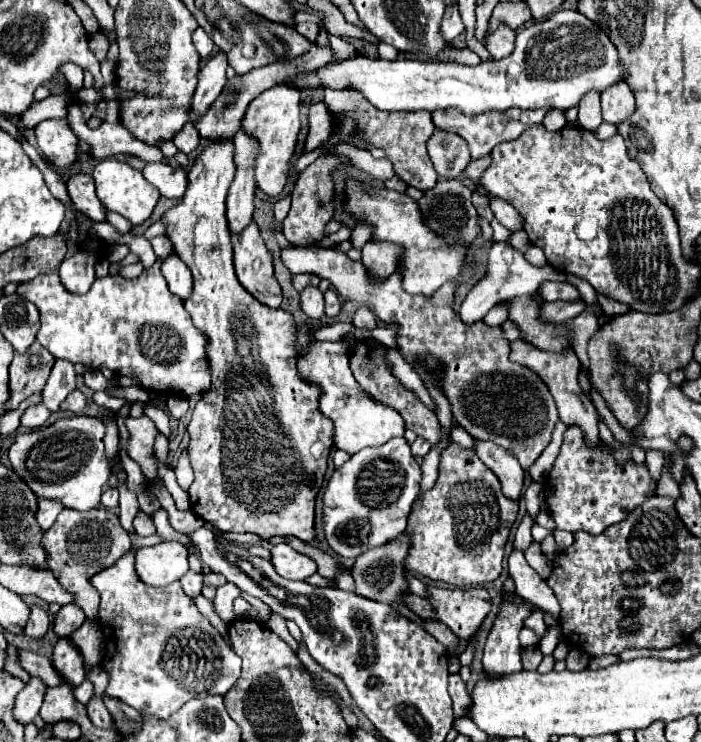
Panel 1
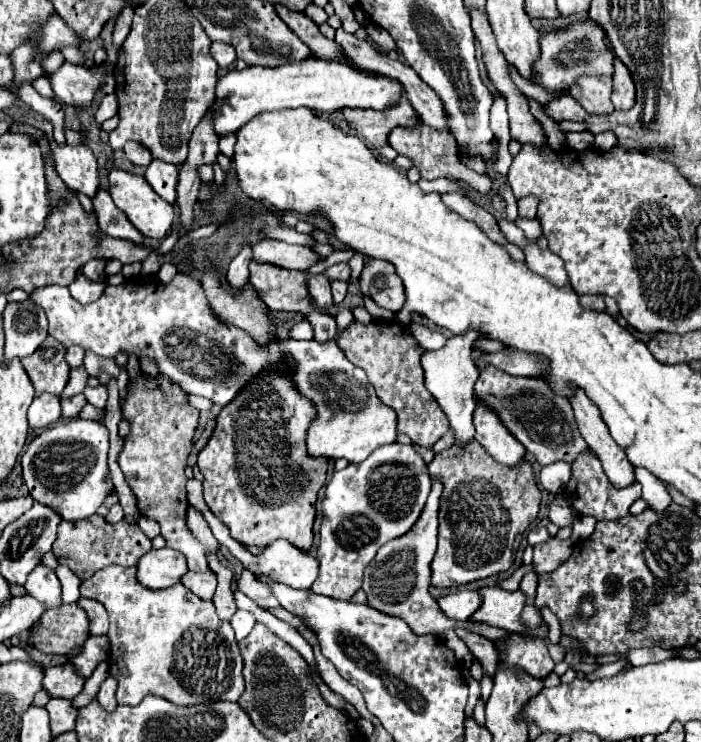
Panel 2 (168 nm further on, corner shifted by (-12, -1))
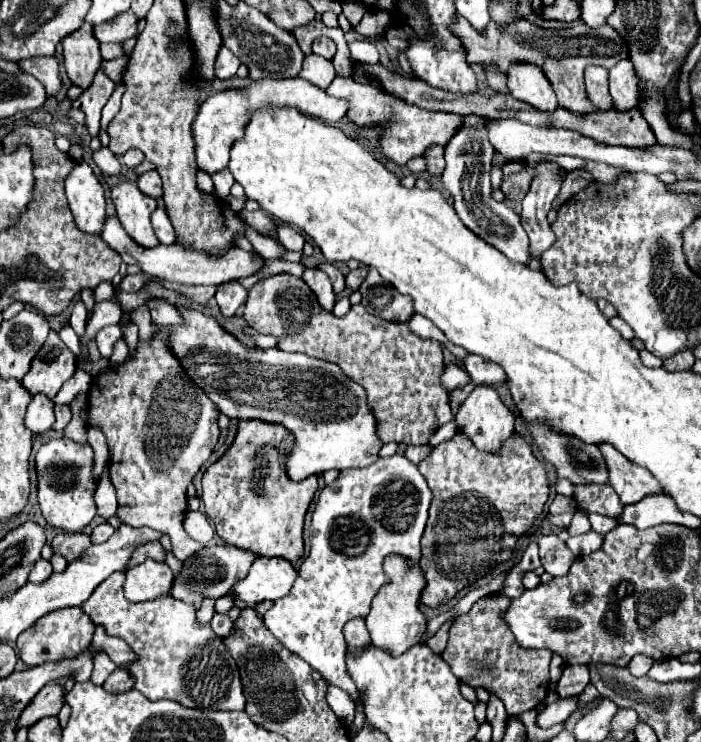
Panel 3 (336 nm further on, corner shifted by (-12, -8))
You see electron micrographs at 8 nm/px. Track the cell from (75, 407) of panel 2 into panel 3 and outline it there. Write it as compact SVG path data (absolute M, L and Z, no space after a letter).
M68 404L54 406L54 414L56 414L56 424L52 426L54 430L64 430L68 426L68 422L72 420L72 410Z

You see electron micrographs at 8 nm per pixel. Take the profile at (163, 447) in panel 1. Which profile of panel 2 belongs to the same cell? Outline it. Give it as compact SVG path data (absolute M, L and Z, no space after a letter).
M192 478L192 481L188 481L188 501L190 501L192 507L196 507L196 509L204 515L204 519L206 519L208 527L212 529L212 535L218 539L218 543L226 545L226 547L232 551L232 555L234 555L238 561L242 561L244 569L248 569L256 579L260 579L260 581L266 579L266 581L272 581L272 583L284 583L284 585L288 585L288 587L292 587L292 589L308 589L308 587L314 583L314 579L318 577L318 563L316 563L316 559L310 557L306 551L296 549L294 545L290 545L290 543L284 541L284 539L274 541L272 545L268 545L268 547L266 547L262 553L258 553L258 555L252 555L252 553L246 551L244 547L240 547L240 543L230 537L228 527L208 509L206 501L202 499L202 483L195 480L195 478Z

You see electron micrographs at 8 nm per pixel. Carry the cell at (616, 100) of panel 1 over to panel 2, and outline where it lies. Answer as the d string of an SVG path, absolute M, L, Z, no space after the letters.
M616 57L614 65L614 89L612 89L612 103L616 109L630 109L634 105L634 81L628 73L628 67Z

